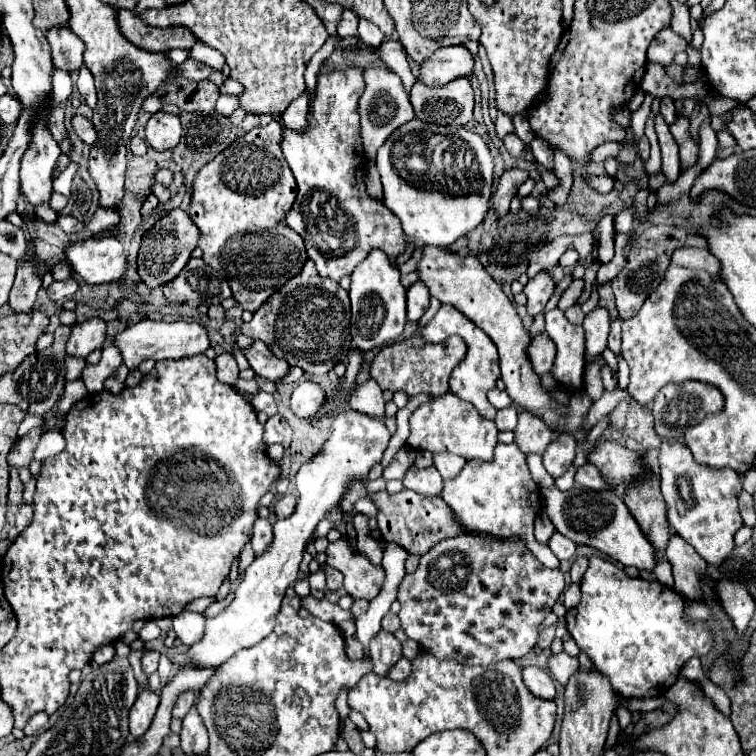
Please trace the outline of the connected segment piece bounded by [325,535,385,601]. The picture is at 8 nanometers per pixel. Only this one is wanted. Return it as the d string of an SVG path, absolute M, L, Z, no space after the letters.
M343 535L335 543L329 543L325 553L327 553L327 565L335 567L337 571L343 573L345 591L353 599L371 601L379 595L383 579L385 579L383 565L373 565L363 553L359 553L359 551L355 553L351 549L347 535Z

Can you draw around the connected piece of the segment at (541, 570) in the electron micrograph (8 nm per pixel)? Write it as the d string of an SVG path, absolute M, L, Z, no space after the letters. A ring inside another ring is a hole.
M459 535L459 537L453 537L453 539L439 541L435 547L431 547L421 557L419 567L413 573L407 573L403 577L403 581L399 585L399 593L397 593L397 601L401 603L401 613L399 613L401 629L407 633L409 639L417 641L419 647L429 651L437 659L451 659L451 661L457 661L459 665L465 665L465 667L473 667L473 665L487 667L487 665L499 663L503 659L521 659L523 655L527 655L535 647L535 643L537 643L537 627L545 619L545 615L551 611L555 601L561 597L563 589L565 589L565 581L563 581L561 569L547 569L543 563L539 563L533 557L533 553L517 537L495 539L493 541L493 539L485 539L485 537L479 537L479 535Z

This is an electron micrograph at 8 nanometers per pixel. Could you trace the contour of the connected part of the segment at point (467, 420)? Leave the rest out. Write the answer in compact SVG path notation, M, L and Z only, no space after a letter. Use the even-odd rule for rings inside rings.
M445 393L441 397L435 397L429 403L423 403L419 409L413 411L409 417L411 433L407 437L407 445L415 451L429 451L429 453L455 453L465 459L483 459L491 461L493 451L497 445L497 425L493 421L487 421L479 415L479 411L467 403L459 401L453 393Z

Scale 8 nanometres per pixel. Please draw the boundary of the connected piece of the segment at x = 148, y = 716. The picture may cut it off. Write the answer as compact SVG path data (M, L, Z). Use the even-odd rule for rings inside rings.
M149 689L139 691L139 697L129 711L129 729L131 729L131 735L135 739L139 739L149 729L149 725L155 717L157 705L159 705L159 695L157 693L153 693Z

